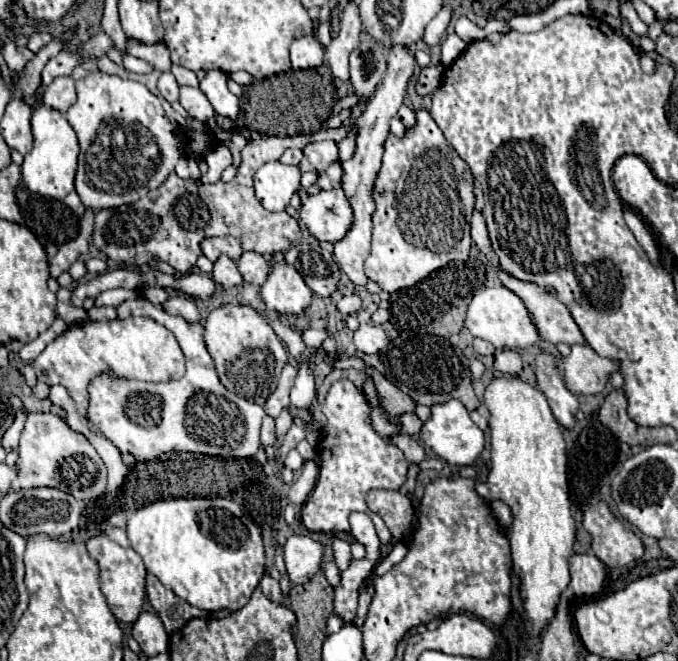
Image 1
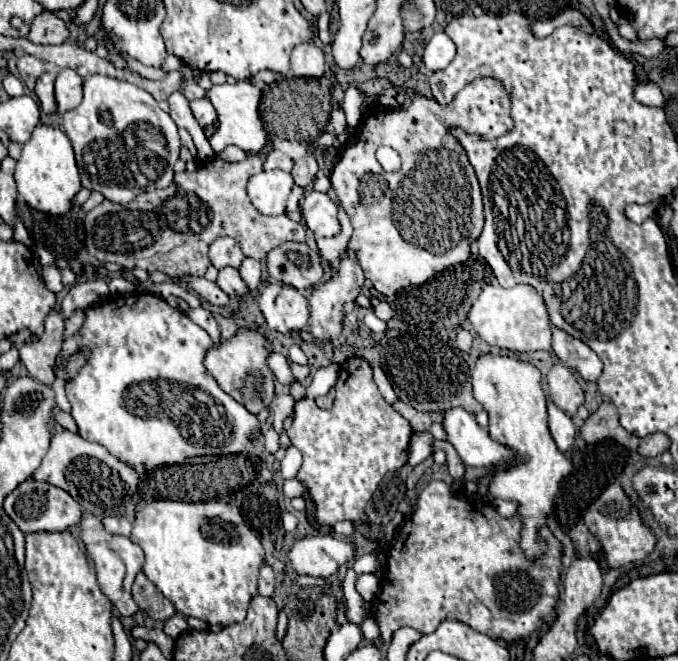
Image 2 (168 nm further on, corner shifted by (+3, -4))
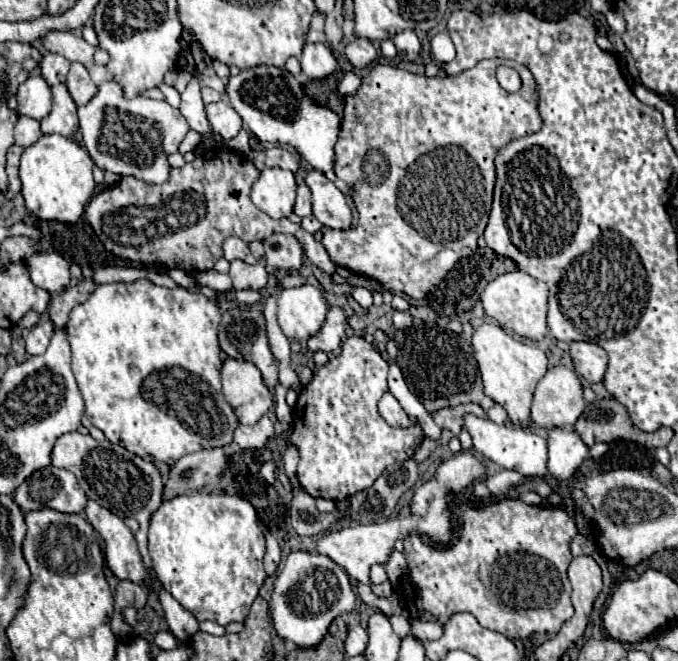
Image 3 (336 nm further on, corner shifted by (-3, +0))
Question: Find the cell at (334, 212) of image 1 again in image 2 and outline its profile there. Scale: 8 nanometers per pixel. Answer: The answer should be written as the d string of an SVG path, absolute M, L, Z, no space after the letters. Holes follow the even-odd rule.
M314 190L304 196L304 204L300 202L300 208L306 220L306 226L314 232L314 236L332 238L340 232L336 204L330 200L328 194Z

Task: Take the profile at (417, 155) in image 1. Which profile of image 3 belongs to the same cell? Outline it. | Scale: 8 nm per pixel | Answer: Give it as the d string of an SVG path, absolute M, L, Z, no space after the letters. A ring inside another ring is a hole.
M504 58L480 60L474 68L464 70L458 76L442 74L442 76L434 76L434 78L428 78L424 74L418 76L418 74L412 74L412 72L406 72L406 70L400 70L400 68L392 68L392 66L384 66L384 64L376 64L366 76L362 76L362 84L356 90L356 94L344 98L342 128L340 128L338 142L334 146L334 152L336 152L334 172L336 172L336 186L344 194L350 194L352 186L354 186L352 200L354 200L354 206L358 210L358 224L348 228L348 230L326 230L324 232L322 244L328 250L330 260L336 266L342 266L342 268L346 268L354 274L364 274L364 276L380 282L384 290L390 290L394 294L402 292L410 298L424 298L430 290L434 290L442 282L442 278L454 268L454 264L460 258L470 256L472 252L476 252L476 248L478 248L476 240L484 232L486 222L488 222L488 214L490 214L490 208L492 208L492 192L494 192L494 182L496 182L496 166L494 166L496 154L504 146L508 146L512 140L534 134L540 128L542 128L542 118L540 118L540 112L538 112L538 84L536 84L532 72L526 66L522 66L514 60L504 60ZM500 64L506 64L514 70L518 70L518 74L522 78L522 88L518 92L506 92L498 84L496 68Z

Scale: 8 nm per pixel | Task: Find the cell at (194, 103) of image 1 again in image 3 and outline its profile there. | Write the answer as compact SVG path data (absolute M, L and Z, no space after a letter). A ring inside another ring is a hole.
M224 100L214 102L214 104L208 104L206 106L206 114L208 114L208 122L210 122L212 130L216 134L220 134L224 140L234 138L240 132L240 128L242 128L242 118Z

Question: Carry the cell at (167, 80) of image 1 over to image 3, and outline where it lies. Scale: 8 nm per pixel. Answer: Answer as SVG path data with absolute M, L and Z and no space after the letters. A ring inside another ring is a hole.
M192 70L192 80L188 82L188 88L182 92L180 112L192 130L206 134L206 132L210 132L210 124L208 124L208 118L204 112L204 102L202 102L198 78L200 78L200 74L196 70Z

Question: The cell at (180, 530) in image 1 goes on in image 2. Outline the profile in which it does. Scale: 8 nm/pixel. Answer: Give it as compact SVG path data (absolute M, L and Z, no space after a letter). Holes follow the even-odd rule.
M154 500L136 512L130 540L144 550L144 574L148 580L176 606L184 616L200 618L208 624L230 626L242 622L248 604L256 594L258 570L264 564L264 548L258 534L246 524L242 512L232 504L222 502L174 502Z

